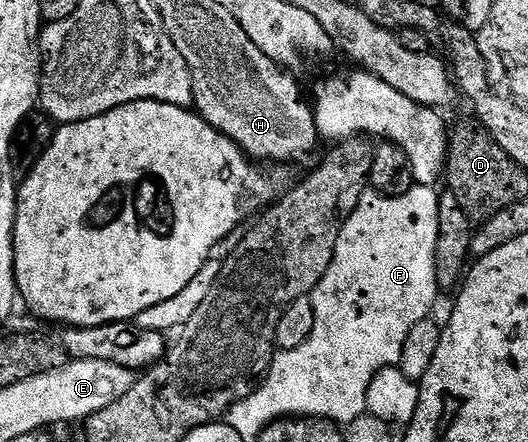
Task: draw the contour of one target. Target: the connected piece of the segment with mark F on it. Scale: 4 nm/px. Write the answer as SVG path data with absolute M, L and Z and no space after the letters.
M412 186L408 192L401 194L400 196L382 196L379 192L374 190L364 191L363 195L359 197L357 206L352 212L347 213L341 227L339 230L339 237L335 243L335 253L333 254L329 266L325 270L325 274L321 278L321 282L317 287L315 287L314 292L311 293L311 305L313 306L313 334L305 342L301 342L301 346L297 346L293 350L288 352L276 351L274 358L271 360L271 369L267 371L266 376L263 378L263 383L261 385L261 396L263 392L263 424L270 426L280 418L310 418L315 422L330 422L335 426L346 426L353 423L357 417L364 415L367 412L366 396L369 390L370 383L373 382L374 376L378 374L379 371L385 370L386 368L396 367L401 362L401 350L405 350L405 338L409 338L409 330L413 330L413 326L417 326L417 322L428 319L432 315L431 307L435 304L435 299L441 295L441 289L439 287L439 279L435 273L435 251L437 250L437 234L439 233L439 198L440 193L436 191L434 187L431 186Z

